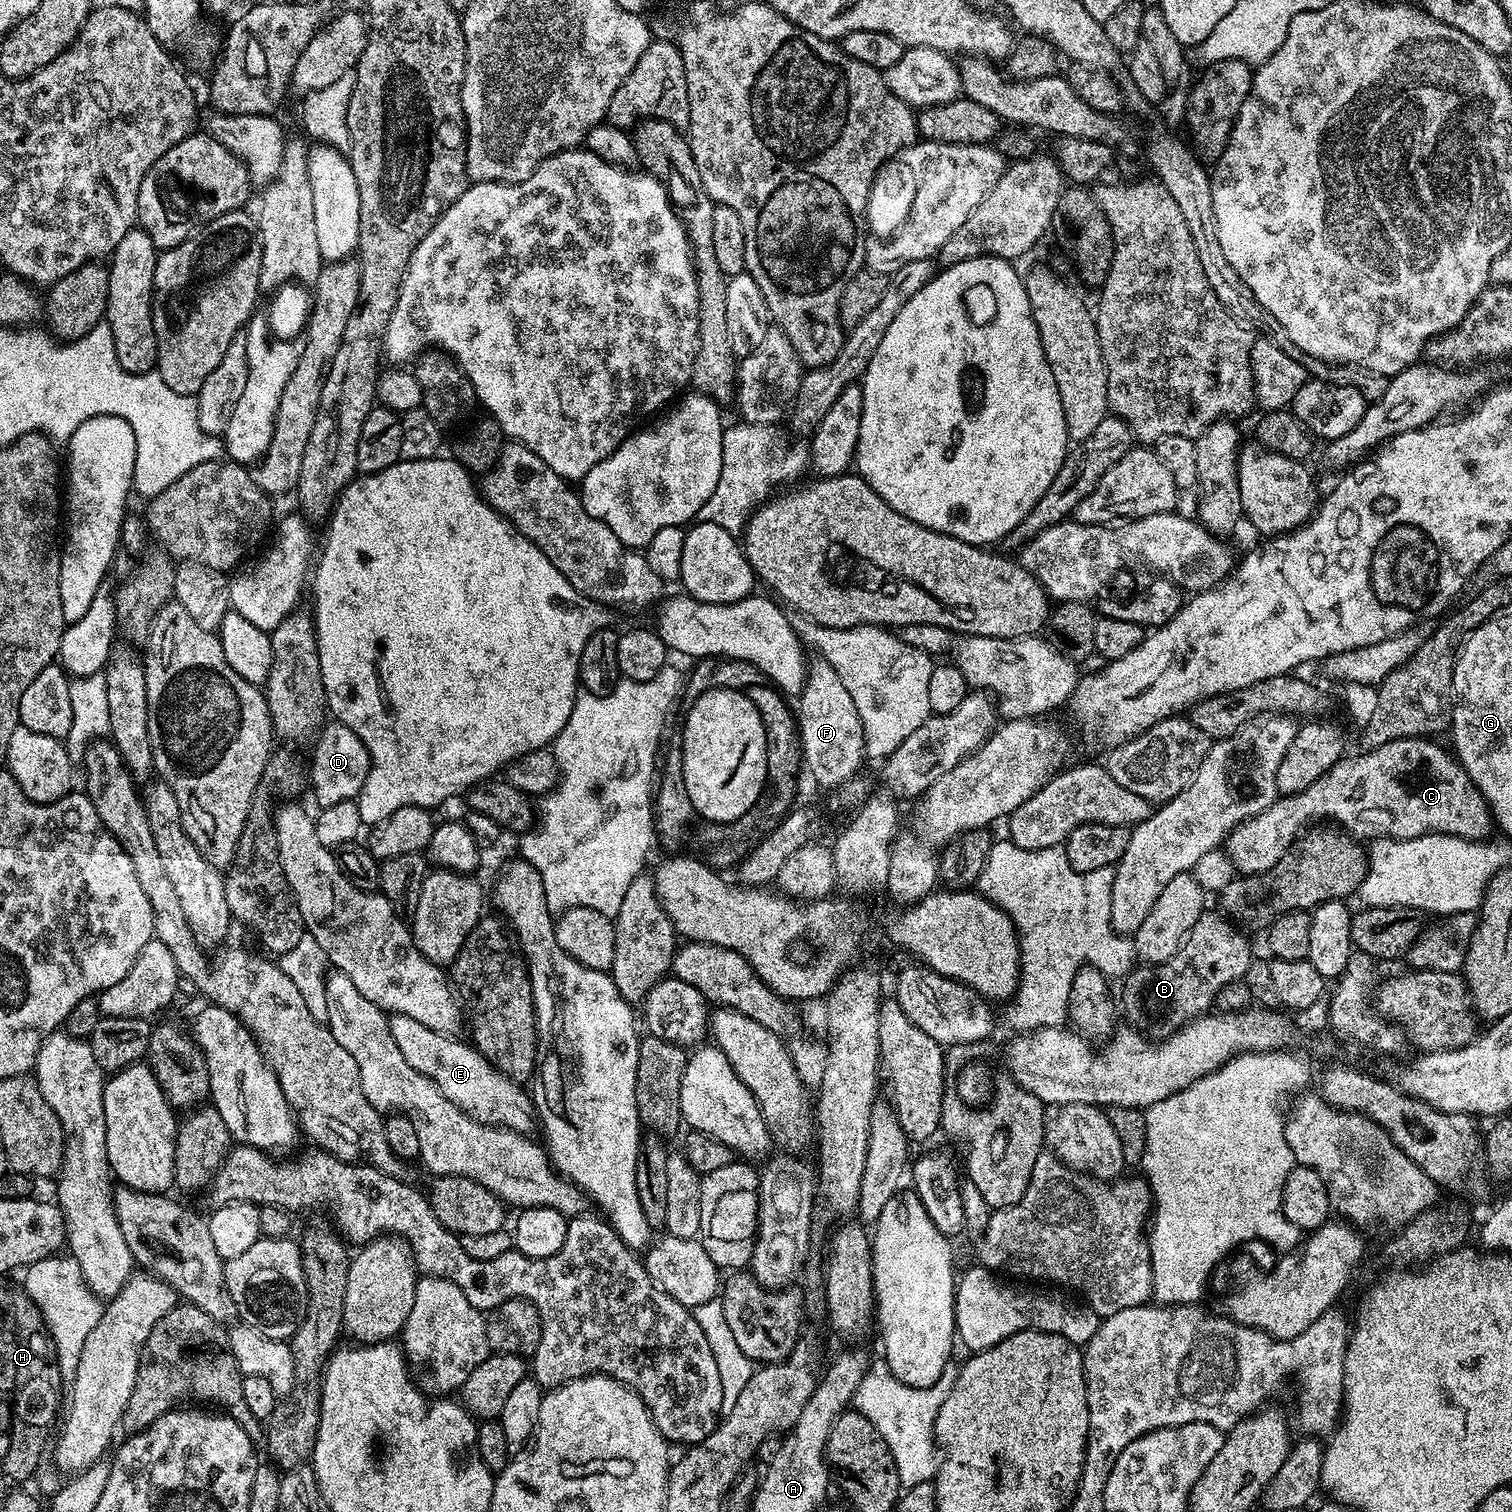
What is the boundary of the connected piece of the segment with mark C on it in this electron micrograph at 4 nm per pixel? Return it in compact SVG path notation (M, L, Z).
M1411 736L1386 742L1360 755L1345 755L1334 762L1334 766L1330 766L1330 770L1326 770L1326 774L1322 774L1322 778L1318 778L1314 786L1306 786L1306 790L1298 794L1280 796L1270 806L1266 806L1262 814L1242 822L1228 835L1226 853L1232 861L1233 869L1244 876L1259 876L1270 870L1270 866L1274 866L1274 862L1278 862L1282 854L1286 854L1288 847L1300 839L1305 829L1317 822L1331 822L1361 842L1413 840L1431 832L1460 836L1463 840L1484 840L1491 837L1488 835L1492 828L1494 832L1494 821L1484 795L1474 786L1455 755L1447 747L1444 749L1434 741L1435 739L1423 736Z

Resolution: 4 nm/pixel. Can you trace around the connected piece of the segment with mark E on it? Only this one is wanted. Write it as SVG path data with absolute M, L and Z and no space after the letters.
M393 1015L388 1021L390 1034L394 1036L394 1046L398 1046L402 1058L418 1070L458 1110L462 1110L470 1118L495 1128L509 1128L512 1132L531 1133L538 1124L536 1105L527 1091L523 1092L517 1081L504 1076L493 1068L483 1054L477 1052L471 1043L456 1040L455 1035L447 1032L435 1032L430 1026L422 1026L422 1022L414 1022L414 1018Z

